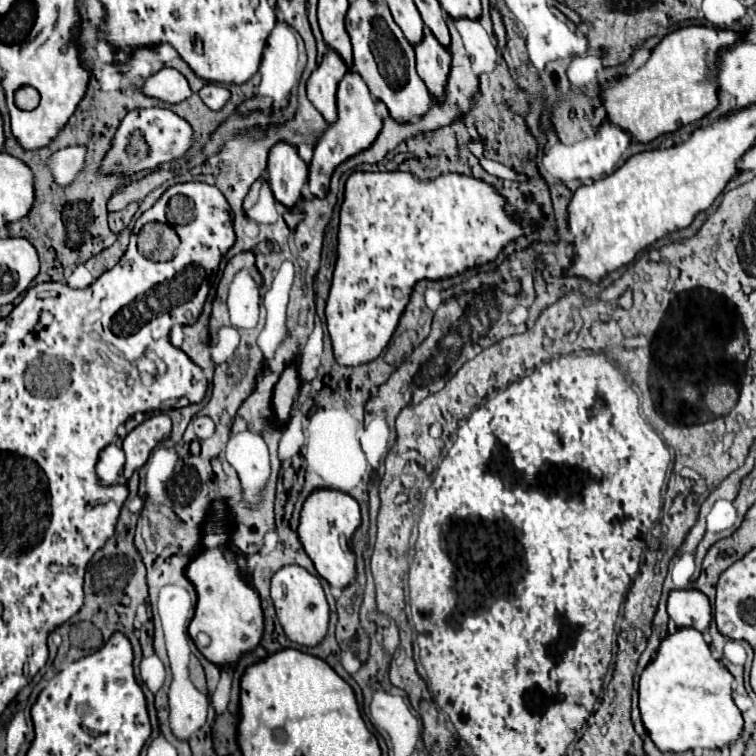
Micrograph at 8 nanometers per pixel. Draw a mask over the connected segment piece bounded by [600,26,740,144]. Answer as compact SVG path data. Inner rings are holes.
M706 26L674 30L674 34L668 34L652 50L652 56L644 66L602 90L600 102L606 108L602 122L628 132L632 142L646 144L662 134L678 130L684 124L704 118L718 106L716 56L738 38L740 36L730 30Z

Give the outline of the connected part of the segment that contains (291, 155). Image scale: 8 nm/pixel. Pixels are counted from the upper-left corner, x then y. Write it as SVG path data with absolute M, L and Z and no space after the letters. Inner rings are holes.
M278 142L268 156L266 178L278 202L292 208L300 200L300 190L308 180L308 166L294 144Z

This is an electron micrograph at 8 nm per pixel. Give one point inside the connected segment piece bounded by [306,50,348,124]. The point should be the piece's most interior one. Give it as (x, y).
(321, 86)

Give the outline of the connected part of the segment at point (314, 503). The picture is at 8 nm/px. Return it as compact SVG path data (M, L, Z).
M316 488L304 502L298 524L298 538L316 566L316 572L328 580L334 588L344 588L354 580L354 552L350 550L350 538L354 530L360 526L360 508L358 502L330 488Z

